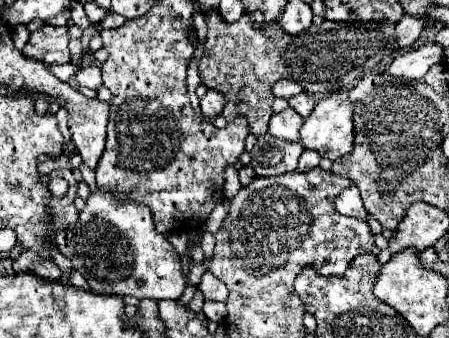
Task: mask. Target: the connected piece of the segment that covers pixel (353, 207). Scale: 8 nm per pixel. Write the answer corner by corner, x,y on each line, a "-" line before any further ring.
356,187
340,193
340,197
336,199
336,209
342,215
352,215
352,217
358,217
358,219
364,219
364,221
370,217
370,213
364,211
364,205
360,201
360,193
358,193

